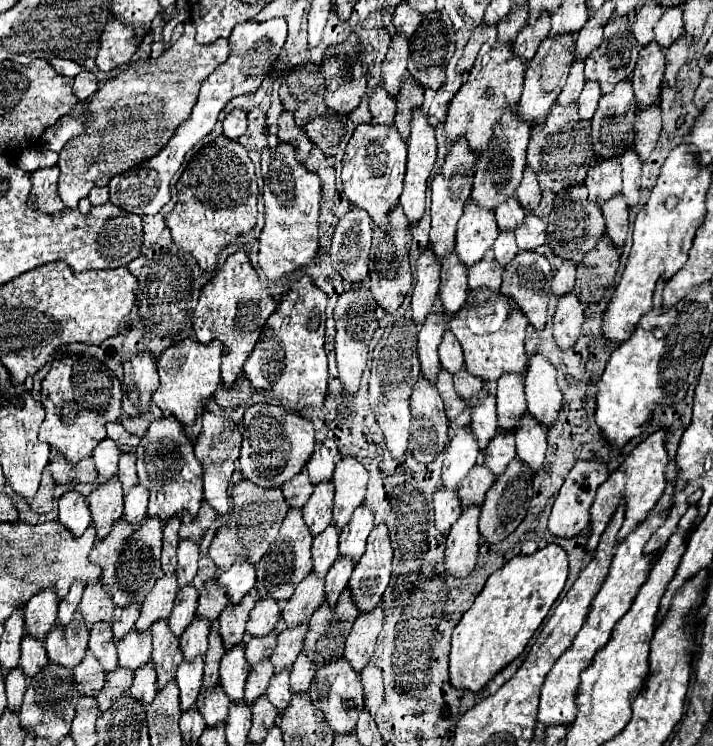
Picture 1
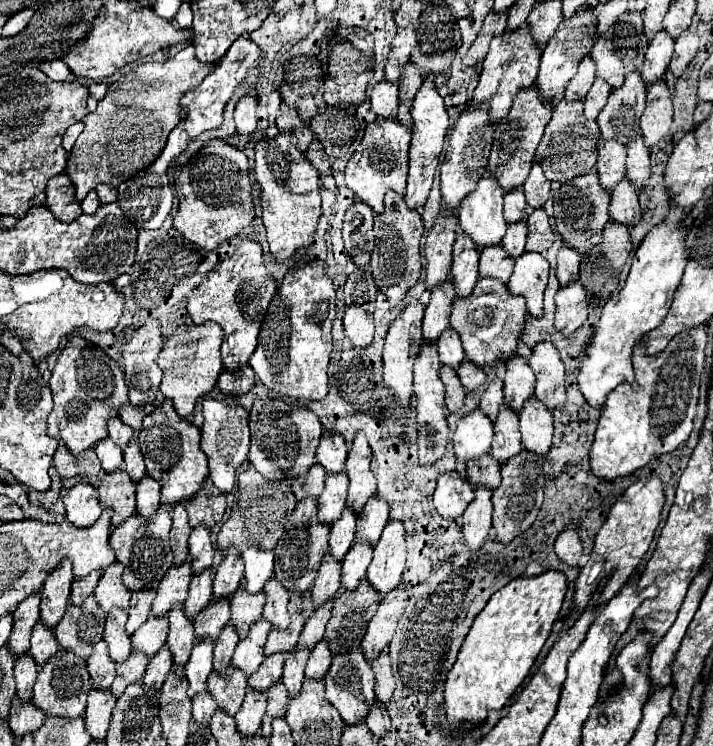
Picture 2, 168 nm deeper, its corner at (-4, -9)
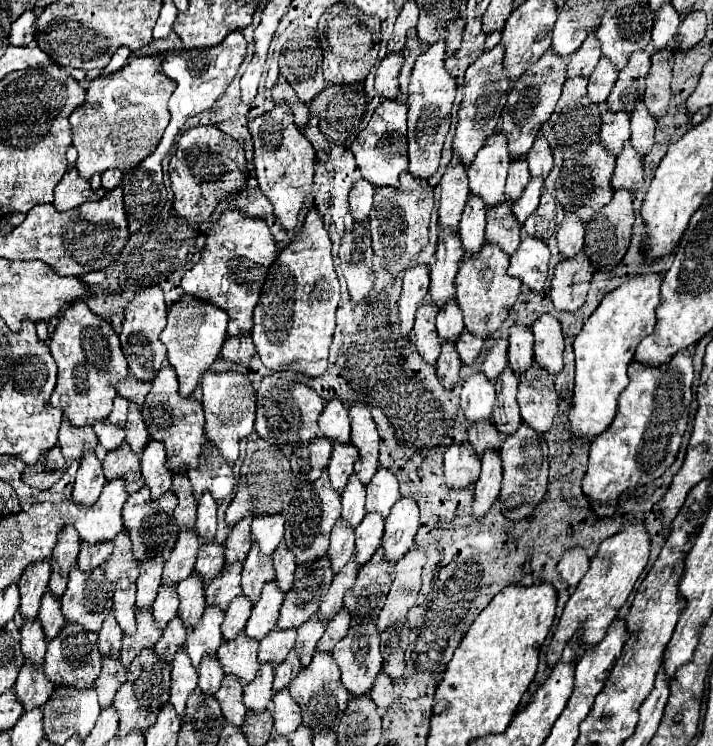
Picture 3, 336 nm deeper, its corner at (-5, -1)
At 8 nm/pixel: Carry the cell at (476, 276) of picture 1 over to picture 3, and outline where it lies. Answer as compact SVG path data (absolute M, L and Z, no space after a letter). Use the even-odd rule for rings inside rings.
M507 198L505 202L501 202L501 206L493 206L493 210L487 210L485 240L489 244L501 246L509 256L517 250L521 240L521 226L517 226L511 202Z

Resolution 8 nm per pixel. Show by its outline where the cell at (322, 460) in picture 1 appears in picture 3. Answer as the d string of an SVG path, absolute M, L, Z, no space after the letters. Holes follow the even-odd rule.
M329 398L319 418L319 430L333 442L349 442L349 414L339 398Z

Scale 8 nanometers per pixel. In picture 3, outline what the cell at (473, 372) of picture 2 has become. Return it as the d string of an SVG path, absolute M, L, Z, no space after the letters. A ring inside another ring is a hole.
M467 330L461 332L461 338L455 340L457 352L461 356L463 364L473 364L479 358L479 350L483 348L483 338L477 338L475 334L469 334Z

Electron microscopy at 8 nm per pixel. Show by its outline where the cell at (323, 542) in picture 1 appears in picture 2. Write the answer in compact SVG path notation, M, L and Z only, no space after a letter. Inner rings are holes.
M344 508L340 520L336 520L330 528L330 554L336 560L342 560L354 542L356 516L350 508Z

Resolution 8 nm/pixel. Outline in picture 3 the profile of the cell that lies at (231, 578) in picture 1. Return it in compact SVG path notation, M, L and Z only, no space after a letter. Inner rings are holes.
M283 512L261 514L253 520L251 534L253 534L253 542L257 542L261 548L261 556L271 556L275 548L283 542L285 536L283 524L285 524Z

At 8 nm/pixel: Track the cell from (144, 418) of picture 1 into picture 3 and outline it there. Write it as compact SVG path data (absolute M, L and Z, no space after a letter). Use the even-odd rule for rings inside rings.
M131 374L127 378L123 378L121 382L117 382L117 392L123 398L127 398L127 400L137 402L139 406L143 404L143 400L145 400L145 396L147 396L149 390L151 390L151 384L149 382L137 382Z

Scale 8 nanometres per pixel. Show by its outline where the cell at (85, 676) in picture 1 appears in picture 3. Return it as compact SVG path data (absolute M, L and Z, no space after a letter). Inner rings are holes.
M109 612L99 630L99 650L103 652L103 656L117 658L121 652L121 638L123 638L123 634L121 634L121 628L117 626L115 614Z

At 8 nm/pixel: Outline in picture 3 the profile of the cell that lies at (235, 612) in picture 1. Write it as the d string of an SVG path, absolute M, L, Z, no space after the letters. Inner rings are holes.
M257 544L251 546L245 564L243 564L243 594L257 602L261 588L275 578L275 570L273 570L273 558L261 558L261 552L257 550Z

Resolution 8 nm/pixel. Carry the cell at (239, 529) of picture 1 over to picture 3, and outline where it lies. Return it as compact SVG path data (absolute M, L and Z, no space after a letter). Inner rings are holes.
M261 438L251 440L247 444L247 454L241 464L239 488L227 508L225 522L229 526L233 526L249 512L253 512L255 516L263 514L263 512L277 514L291 502L295 490L297 490L297 478L291 472L291 466L289 466L289 460L285 458L285 454L281 454L281 450L277 450L277 446L273 446L271 442L265 442Z

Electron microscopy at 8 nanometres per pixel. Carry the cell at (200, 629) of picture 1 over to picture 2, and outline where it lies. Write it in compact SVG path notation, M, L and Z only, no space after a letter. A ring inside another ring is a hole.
M222 598L218 602L210 602L196 618L194 618L194 634L196 640L200 638L218 638L220 630L230 620L230 604L228 598Z

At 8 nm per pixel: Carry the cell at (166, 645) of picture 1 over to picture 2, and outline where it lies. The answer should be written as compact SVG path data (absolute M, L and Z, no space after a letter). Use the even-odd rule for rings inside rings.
M182 604L172 606L172 610L168 612L166 618L168 618L168 624L170 624L166 646L172 654L172 664L174 664L174 668L186 666L186 662L190 658L190 650L194 646L194 626L184 616Z

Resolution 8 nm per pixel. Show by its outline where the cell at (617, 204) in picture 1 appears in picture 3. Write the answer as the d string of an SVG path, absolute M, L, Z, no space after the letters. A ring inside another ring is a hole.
M625 142L621 154L617 156L611 186L615 190L629 190L629 192L637 192L643 186L643 158L633 150L631 142Z

